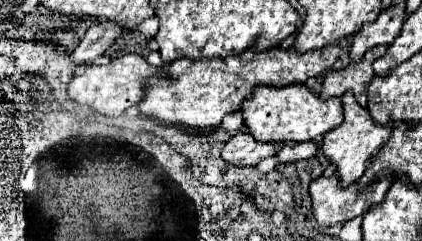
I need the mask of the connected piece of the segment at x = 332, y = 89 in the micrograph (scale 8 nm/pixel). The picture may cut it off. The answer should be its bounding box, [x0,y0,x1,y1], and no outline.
[320,46,386,106]

